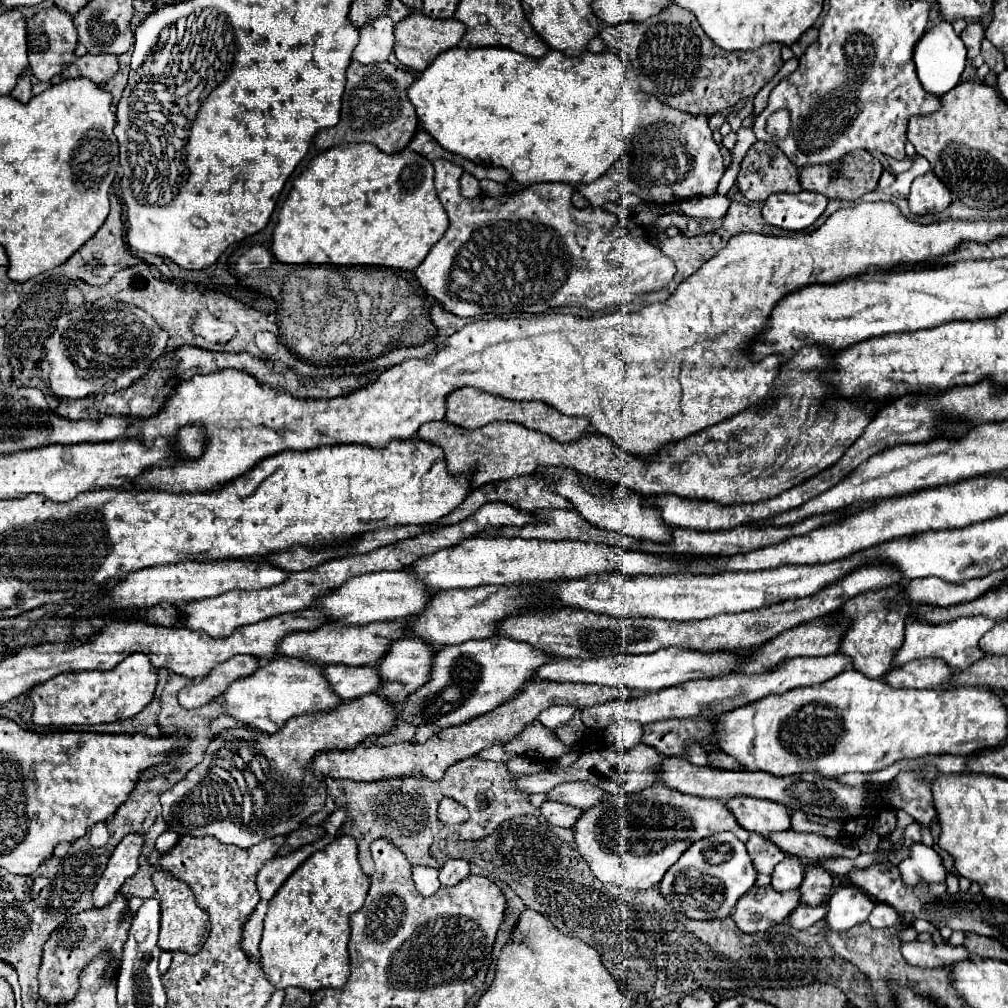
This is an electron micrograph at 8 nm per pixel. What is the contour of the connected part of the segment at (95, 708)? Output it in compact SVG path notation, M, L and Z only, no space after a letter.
M132 653L110 671L80 671L56 675L28 691L34 703L32 721L40 727L66 727L66 725L96 725L112 723L134 717L154 697L156 669L144 653Z

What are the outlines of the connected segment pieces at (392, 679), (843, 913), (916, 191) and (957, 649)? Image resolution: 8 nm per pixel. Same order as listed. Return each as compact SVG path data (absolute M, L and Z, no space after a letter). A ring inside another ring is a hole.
M416 639L394 641L376 665L380 675L376 695L394 707L400 705L412 687L420 687L420 683L428 681L428 659L432 659L432 651L434 647L424 647L416 643Z
M840 887L828 901L826 923L832 931L848 931L864 923L874 909L872 899L858 887Z
M930 171L914 179L908 203L914 215L936 215L952 203L952 195L944 187L944 183L940 183L940 179L936 179L936 175Z
M960 617L956 621L942 623L942 625L910 621L906 625L904 643L900 649L896 649L896 653L892 657L892 667L902 667L908 661L920 659L920 657L940 657L954 669L968 669L972 663L982 659L978 641L980 641L980 635L984 635L990 627L992 627L992 621L984 619L984 617Z

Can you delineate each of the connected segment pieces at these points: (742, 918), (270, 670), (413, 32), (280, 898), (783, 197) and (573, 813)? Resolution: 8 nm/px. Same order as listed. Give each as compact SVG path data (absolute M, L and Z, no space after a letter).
M770 885L760 887L756 893L750 891L738 901L732 919L736 921L736 927L744 933L766 931L774 923L784 921L790 911L798 907L798 899L798 891L776 893Z
M272 659L264 667L258 667L252 675L230 683L218 701L222 703L226 715L264 733L276 733L284 727L288 717L332 709L332 705L338 705L342 699L338 699L338 695L328 687L322 667L300 663L298 659Z
M414 13L404 21L396 23L394 53L404 67L422 73L440 53L456 47L464 37L464 33L466 33L466 27L458 19L432 19L432 17L426 17L424 13Z
M342 835L326 849L304 861L270 899L260 941L264 975L276 989L342 987L350 973L348 919L368 893L370 877L358 863L358 847L350 835Z
M800 191L796 195L776 193L766 199L766 203L762 207L762 215L764 215L766 223L770 223L774 227L788 229L788 231L802 231L802 229L808 229L824 213L826 205L828 205L828 199L820 193L810 193L810 191Z
M546 801L546 803L542 803L540 813L546 817L546 821L548 821L550 825L574 827L574 823L576 823L576 819L580 817L582 809L568 807L568 805L562 805L562 803L556 803L556 801Z

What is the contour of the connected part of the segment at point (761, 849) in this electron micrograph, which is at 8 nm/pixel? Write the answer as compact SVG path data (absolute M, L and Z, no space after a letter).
M752 833L748 843L746 843L746 849L752 857L752 863L754 863L754 869L758 873L764 873L764 875L772 875L774 867L786 857L776 845L772 845L766 837L762 835L756 835Z

